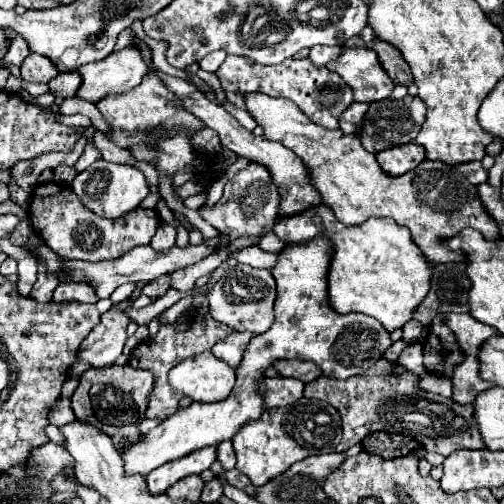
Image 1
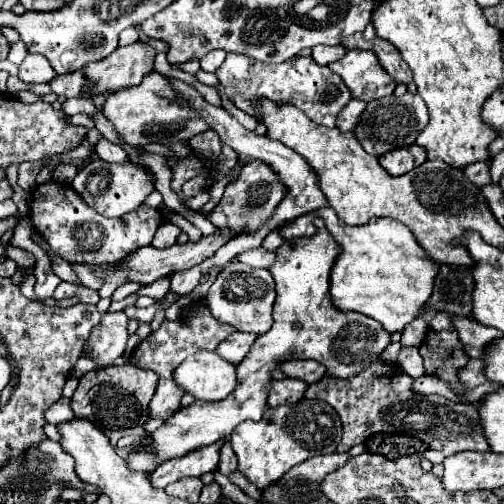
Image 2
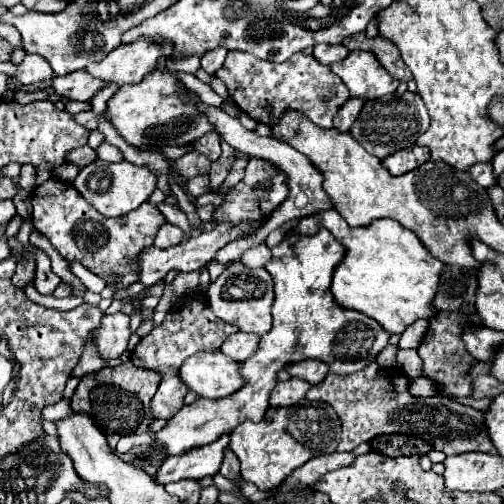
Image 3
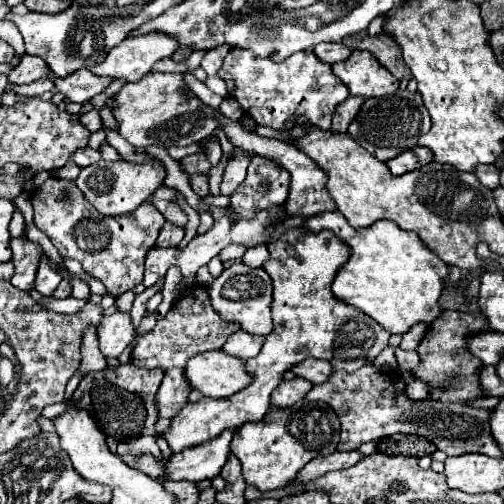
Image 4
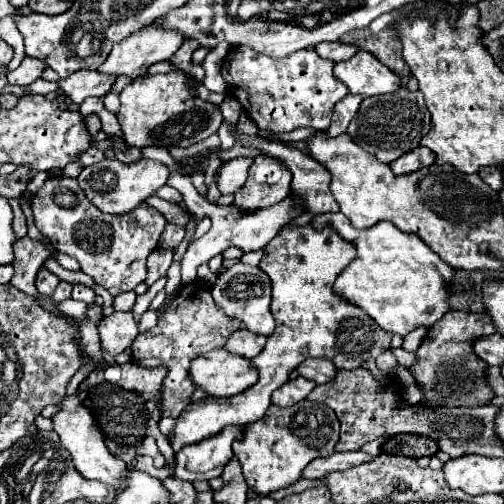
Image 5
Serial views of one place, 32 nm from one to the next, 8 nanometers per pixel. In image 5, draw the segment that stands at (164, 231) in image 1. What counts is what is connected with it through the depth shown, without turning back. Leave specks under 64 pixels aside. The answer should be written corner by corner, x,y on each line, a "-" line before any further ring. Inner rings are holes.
166,224
160,240
158,240
158,246
178,246
184,238
184,228
176,226
176,224

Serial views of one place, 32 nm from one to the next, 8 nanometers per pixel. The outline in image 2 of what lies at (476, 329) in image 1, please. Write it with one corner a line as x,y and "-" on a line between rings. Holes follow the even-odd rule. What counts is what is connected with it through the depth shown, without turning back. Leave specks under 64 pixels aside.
452,316
452,326
456,328
460,342
464,344
466,354
474,358
482,358
486,344
490,344
494,338
502,338
500,330
484,326
472,316

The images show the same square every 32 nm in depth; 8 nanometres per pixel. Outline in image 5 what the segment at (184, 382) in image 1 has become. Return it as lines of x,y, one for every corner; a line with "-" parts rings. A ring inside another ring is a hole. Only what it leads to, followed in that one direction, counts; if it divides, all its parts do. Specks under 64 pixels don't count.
224,348
210,350
204,356
192,360
190,376
192,376
192,382
200,390
204,390
208,396
214,396
214,398
228,398
228,396
240,394
240,392
244,392
248,386
252,386
256,382
256,370
250,366
250,362
246,358
242,358
242,356
226,352

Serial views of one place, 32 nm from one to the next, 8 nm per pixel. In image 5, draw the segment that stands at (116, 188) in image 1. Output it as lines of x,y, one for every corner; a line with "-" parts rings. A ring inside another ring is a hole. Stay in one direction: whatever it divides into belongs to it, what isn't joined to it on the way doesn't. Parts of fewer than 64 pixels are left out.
144,158
134,164
124,164
120,160
102,160
98,164
86,166
78,176
78,184
88,196
88,200
92,200
96,208
100,208
100,212
126,214
136,206
140,206
160,186
164,186
166,178
168,178
168,168
156,160

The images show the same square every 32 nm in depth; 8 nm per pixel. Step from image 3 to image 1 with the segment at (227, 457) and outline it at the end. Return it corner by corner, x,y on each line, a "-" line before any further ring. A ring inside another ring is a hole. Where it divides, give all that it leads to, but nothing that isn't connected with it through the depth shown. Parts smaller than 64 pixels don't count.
224,440
218,444
218,460
222,462
222,468
226,468
226,470
234,468
236,458
234,458
234,448
232,448
230,440

